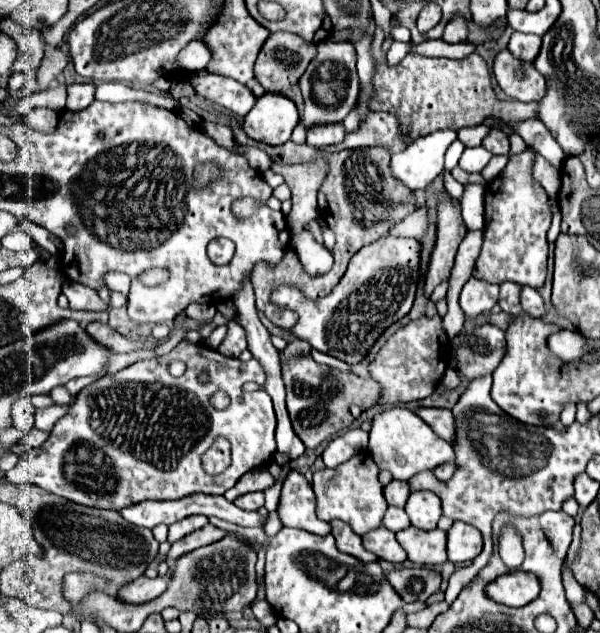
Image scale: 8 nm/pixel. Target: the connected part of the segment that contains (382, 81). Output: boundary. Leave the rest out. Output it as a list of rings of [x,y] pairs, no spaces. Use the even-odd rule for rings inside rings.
[[[381,28],[375,30],[371,42],[371,56],[375,62],[373,86],[375,94],[369,100],[369,110],[383,110],[397,116],[401,124],[401,132],[405,138],[413,140],[423,134],[431,134],[441,128],[461,130],[483,124],[487,116],[497,116],[507,120],[525,120],[535,118],[537,104],[535,102],[501,102],[495,98],[489,80],[489,68],[479,54],[471,54],[463,60],[449,60],[449,58],[427,58],[417,54],[407,54],[397,66],[385,64],[385,52],[381,50],[383,32]]]

